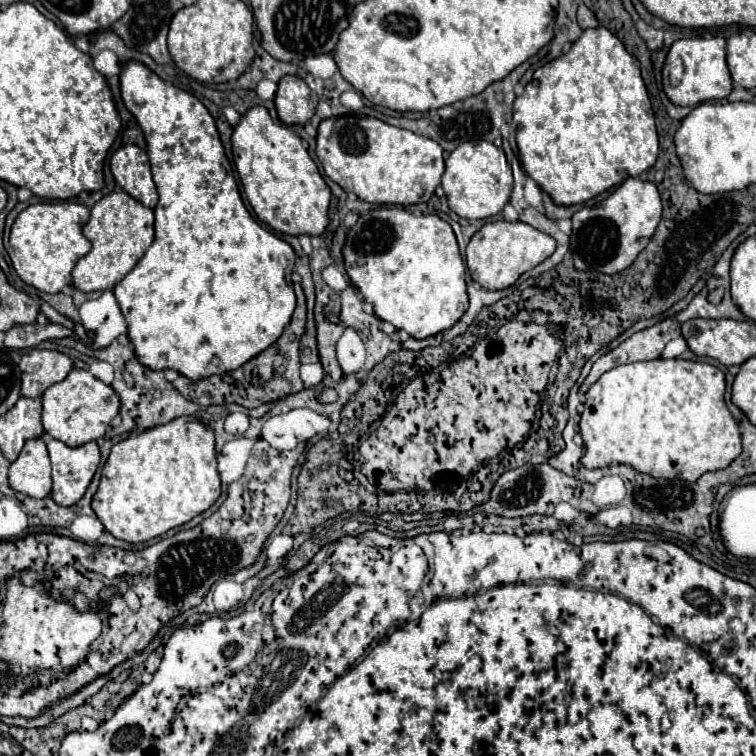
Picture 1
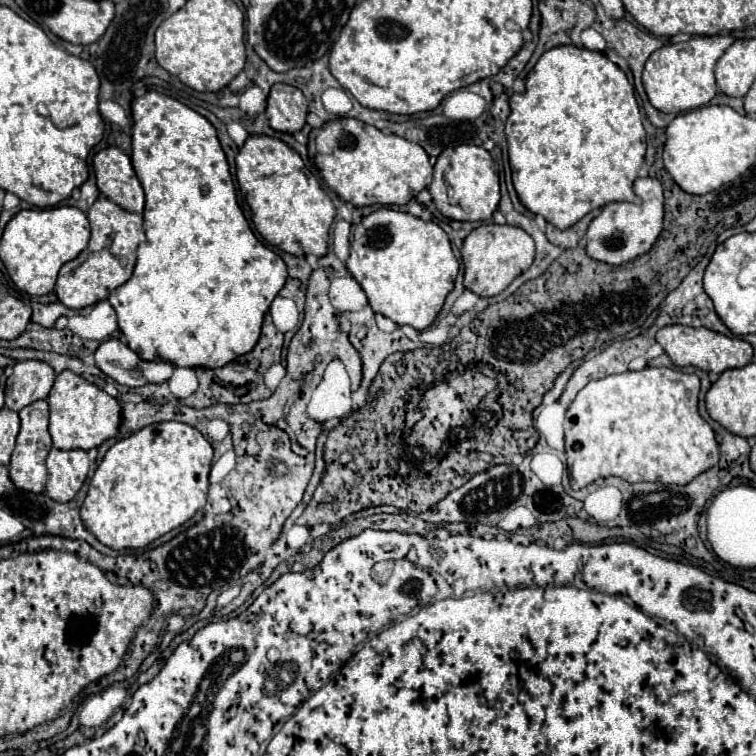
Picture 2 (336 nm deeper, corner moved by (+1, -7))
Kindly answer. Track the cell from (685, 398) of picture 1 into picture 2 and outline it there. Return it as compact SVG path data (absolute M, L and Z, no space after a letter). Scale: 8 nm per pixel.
M643 368L639 372L623 372L617 376L607 376L601 380L591 380L581 392L575 396L571 406L565 412L565 454L567 454L567 470L573 490L581 490L587 484L607 478L607 476L619 476L627 482L661 482L661 484L689 484L695 476L701 472L713 468L719 462L719 444L715 440L715 432L711 426L699 416L697 412L697 396L699 396L699 378L695 374L685 374L673 368Z

